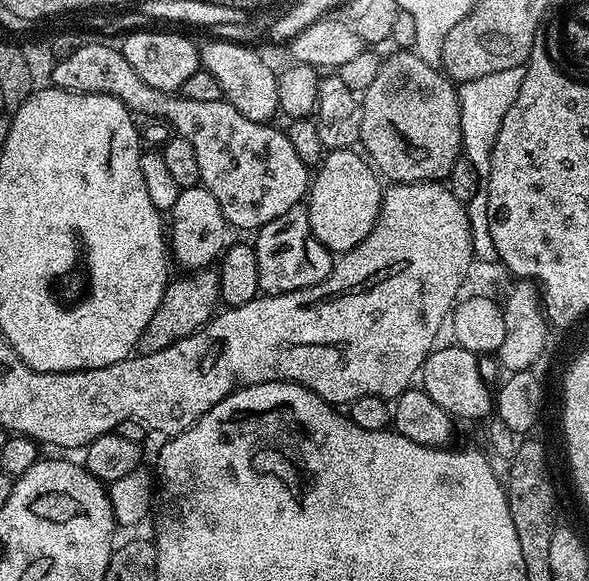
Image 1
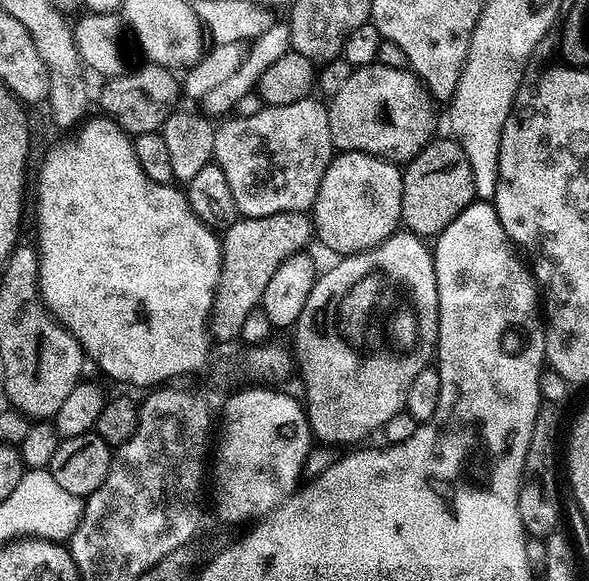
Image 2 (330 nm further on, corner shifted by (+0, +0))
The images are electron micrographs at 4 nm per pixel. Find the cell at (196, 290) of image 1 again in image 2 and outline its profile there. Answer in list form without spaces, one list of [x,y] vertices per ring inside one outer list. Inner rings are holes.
[[[283,212],[270,214],[266,218],[237,218],[229,228],[223,229],[220,240],[220,277],[212,303],[210,332],[217,341],[235,341],[240,335],[242,325],[251,312],[261,307],[260,299],[266,294],[266,285],[274,278],[274,270],[282,266],[291,256],[303,253],[308,243],[313,243],[314,225],[308,212]]]

